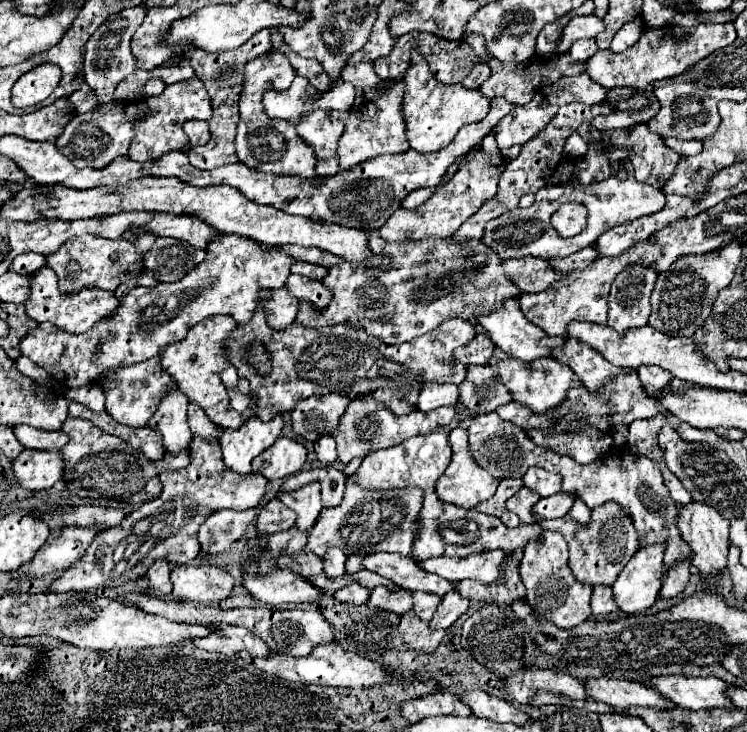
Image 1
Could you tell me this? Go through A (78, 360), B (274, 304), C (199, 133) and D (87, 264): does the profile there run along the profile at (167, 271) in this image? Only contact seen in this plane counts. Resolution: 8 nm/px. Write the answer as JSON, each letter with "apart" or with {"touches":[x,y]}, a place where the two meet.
{"A":{"touches":[188,271]},"B":"apart","C":"apart","D":{"touches":[145,253]}}

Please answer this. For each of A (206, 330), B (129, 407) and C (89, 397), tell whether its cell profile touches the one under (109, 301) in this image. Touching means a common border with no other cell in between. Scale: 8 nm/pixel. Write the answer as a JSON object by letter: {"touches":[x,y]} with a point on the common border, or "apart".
{"A":"apart","B":"apart","C":"apart"}

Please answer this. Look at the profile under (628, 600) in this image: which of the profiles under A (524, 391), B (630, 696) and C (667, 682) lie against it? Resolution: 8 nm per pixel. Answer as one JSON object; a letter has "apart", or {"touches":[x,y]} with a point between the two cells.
{"A":"apart","B":"apart","C":"apart"}

